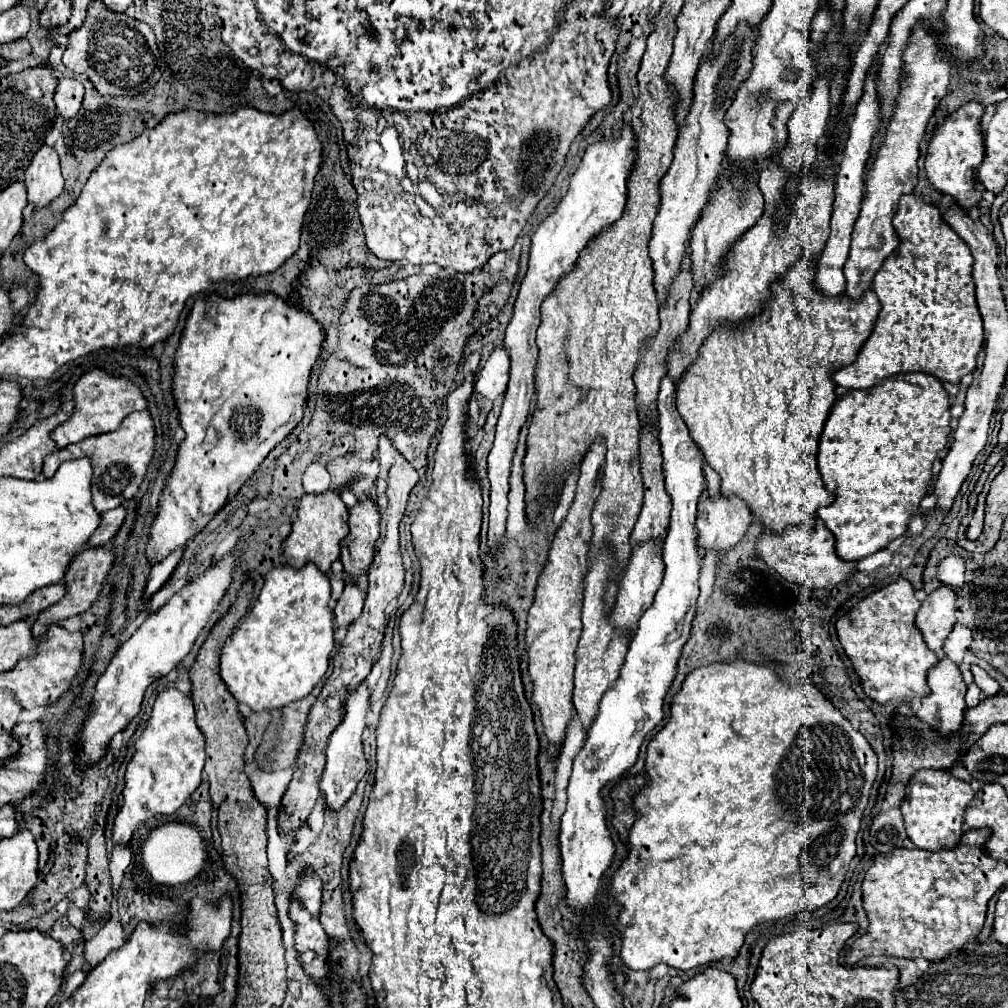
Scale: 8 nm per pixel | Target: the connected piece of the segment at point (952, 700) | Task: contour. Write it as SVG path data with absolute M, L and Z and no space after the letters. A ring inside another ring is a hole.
M942 658L928 672L930 694L922 700L918 718L940 736L956 734L964 722L966 684L956 664Z

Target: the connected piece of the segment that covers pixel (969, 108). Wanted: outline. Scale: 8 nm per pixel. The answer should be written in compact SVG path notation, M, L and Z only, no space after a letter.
M968 102L966 106L958 108L954 114L950 114L944 124L940 124L928 144L928 156L926 156L926 174L930 184L956 200L960 208L966 212L978 208L978 202L982 200L981 184L976 180L976 170L984 160L984 132L980 128L980 120L984 114L984 106L980 102Z

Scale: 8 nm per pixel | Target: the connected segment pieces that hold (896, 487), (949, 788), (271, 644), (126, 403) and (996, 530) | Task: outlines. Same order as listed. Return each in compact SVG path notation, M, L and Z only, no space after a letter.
M924 372L894 374L870 390L852 390L834 404L820 434L818 470L824 486L836 494L836 500L820 508L818 516L836 536L838 556L844 560L862 560L906 534L908 522L930 492L932 464L948 444L948 434L952 432L950 420L948 392L936 376Z
M920 770L906 786L906 798L900 806L906 822L906 832L916 848L938 852L954 850L964 834L964 812L974 800L974 790L968 782L958 780L946 770Z
M308 562L302 568L278 564L266 574L254 608L224 644L220 656L220 676L236 700L260 712L268 708L282 708L310 694L310 690L326 674L330 654L334 650L334 612L330 608L330 592L330 578L320 572L314 562Z
M94 368L88 374L84 374L76 386L74 386L74 414L52 432L54 442L58 444L58 448L64 448L68 444L80 442L88 436L98 436L98 434L106 434L106 432L114 432L122 420L136 410L146 410L148 408L148 400L144 396L144 392L138 388L138 384L134 384L128 378L122 376L114 376L102 368Z
M986 524L986 526L984 526L984 532L980 534L978 540L970 542L968 538L960 538L958 544L960 544L962 548L966 548L966 550L972 550L972 552L988 552L988 550L994 548L994 544L998 542L998 538L1000 538L1000 530L1002 530L1002 526Z

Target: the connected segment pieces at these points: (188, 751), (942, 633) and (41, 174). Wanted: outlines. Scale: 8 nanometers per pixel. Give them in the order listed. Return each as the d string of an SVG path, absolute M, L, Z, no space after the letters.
M176 688L160 692L126 770L126 788L122 792L124 804L114 820L114 844L128 842L134 828L150 816L174 814L200 786L204 760L204 736L196 726L192 698Z
M942 586L928 594L928 598L922 602L918 614L916 614L916 626L924 634L924 640L930 650L936 654L942 652L944 638L950 634L950 630L956 624L956 590L950 586Z
M42 146L34 154L28 170L24 172L24 186L28 192L28 204L32 204L34 210L46 208L62 194L64 178L60 174L60 162L54 148Z

